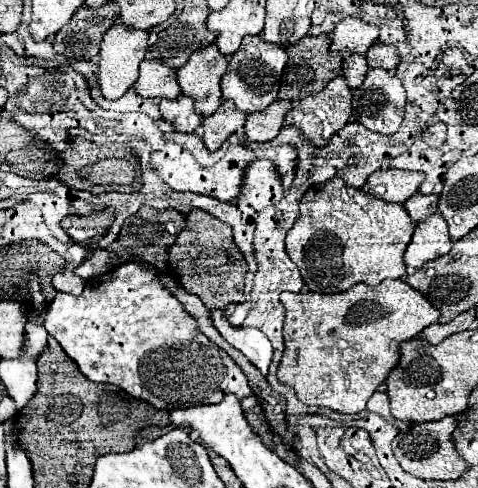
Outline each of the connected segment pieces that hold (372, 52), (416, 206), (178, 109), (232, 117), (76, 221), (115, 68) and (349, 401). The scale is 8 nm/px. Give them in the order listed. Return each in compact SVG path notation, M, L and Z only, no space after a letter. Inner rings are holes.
M375 42L367 52L367 62L369 62L369 68L393 70L399 64L399 52L397 52L395 46Z
M417 192L403 206L409 212L409 216L411 216L413 222L421 222L427 216L431 216L433 212L437 212L437 202L439 202L439 196L437 194L427 194L425 196L425 194Z
M179 94L175 100L161 100L159 104L163 120L169 122L177 132L193 132L203 116L195 112L193 100L185 94Z
M225 100L215 114L207 116L203 120L203 128L205 128L205 134L203 134L203 140L205 140L205 146L215 152L223 146L223 142L237 130L241 130L245 126L245 120L247 116L235 108L233 100Z
M107 208L103 212L93 212L89 216L67 218L63 222L63 228L73 238L73 242L85 248L95 248L97 242L109 232L113 220L115 220L115 214L111 208Z
M115 24L107 30L107 34L101 42L101 52L99 52L101 68L97 72L101 92L107 100L121 98L139 78L139 64L143 62L145 52L147 52L147 38L149 38L147 30L137 30L137 28L131 28L125 24Z
M383 280L379 286L357 284L343 294L281 294L287 308L285 316L285 354L277 378L295 388L299 400L307 406L325 406L343 414L357 414L365 410L367 400L387 380L391 368L399 364L401 344L419 336L427 326L439 320L439 310L433 308L421 292L403 280Z

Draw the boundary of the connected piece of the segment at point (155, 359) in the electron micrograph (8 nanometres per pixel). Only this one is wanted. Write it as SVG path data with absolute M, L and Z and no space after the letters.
M137 262L115 266L103 276L87 280L81 296L57 292L55 300L49 304L45 328L91 382L115 384L133 398L145 400L155 408L177 410L197 404L219 404L229 392L239 398L253 396L247 376L231 356L203 336L197 328L197 320L191 320L181 302L161 284L159 276Z

